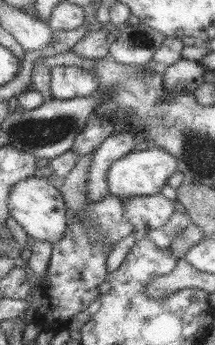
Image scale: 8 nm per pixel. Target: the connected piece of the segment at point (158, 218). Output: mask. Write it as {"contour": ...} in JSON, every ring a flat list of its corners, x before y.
{"contour":[[161,193,150,196,130,196,122,199,124,218,132,224,134,231,149,235,160,228,176,211,174,202]]}

